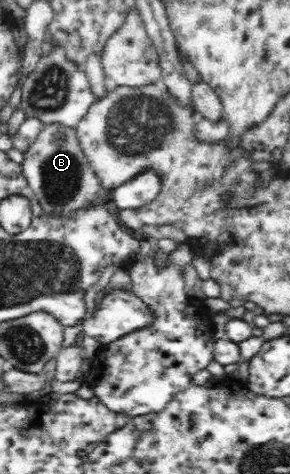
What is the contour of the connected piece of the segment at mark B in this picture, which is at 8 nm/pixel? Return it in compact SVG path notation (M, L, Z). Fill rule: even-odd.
M45 125L37 139L23 153L21 176L32 189L44 214L54 218L70 218L78 210L101 203L106 188L92 169L75 128Z

